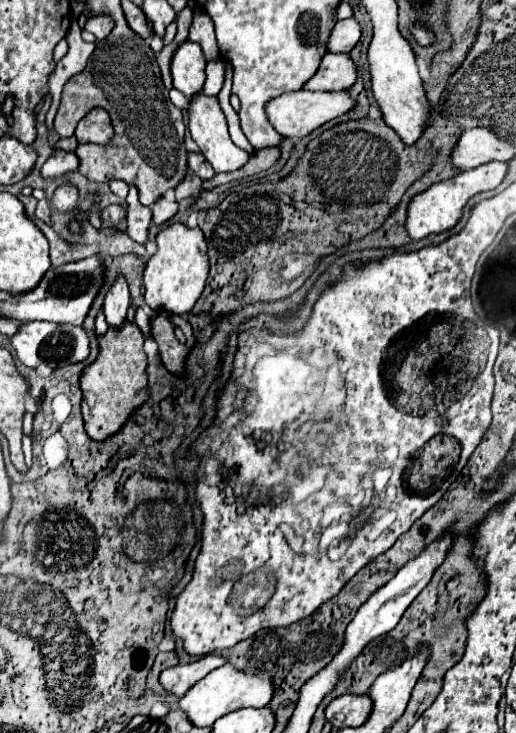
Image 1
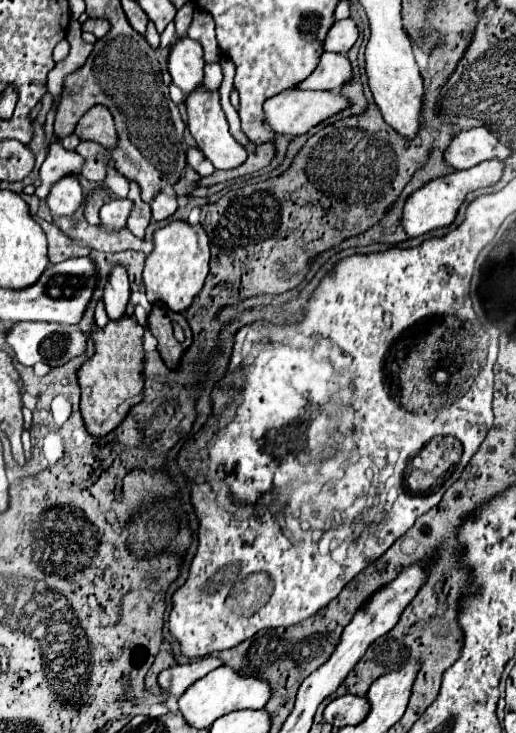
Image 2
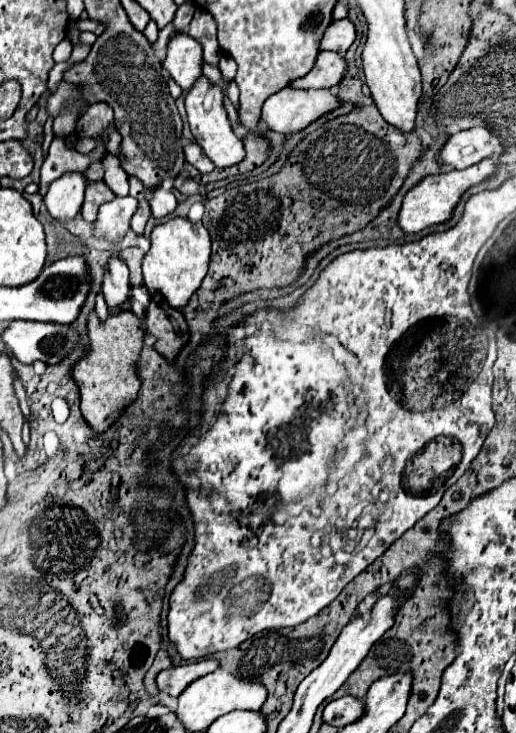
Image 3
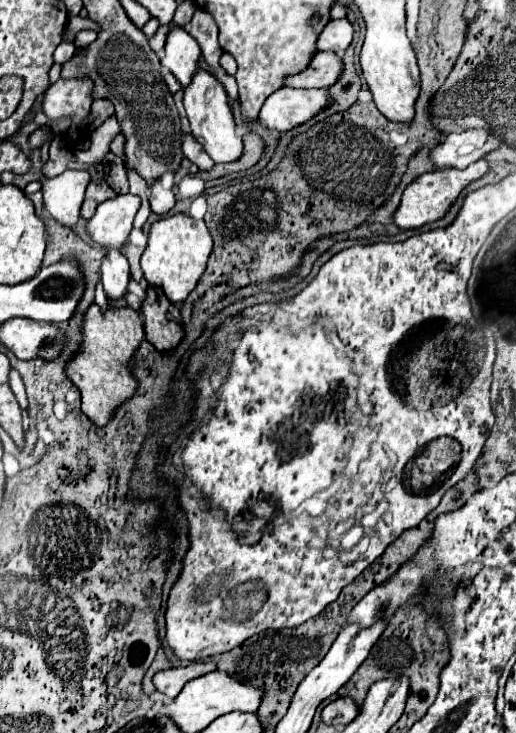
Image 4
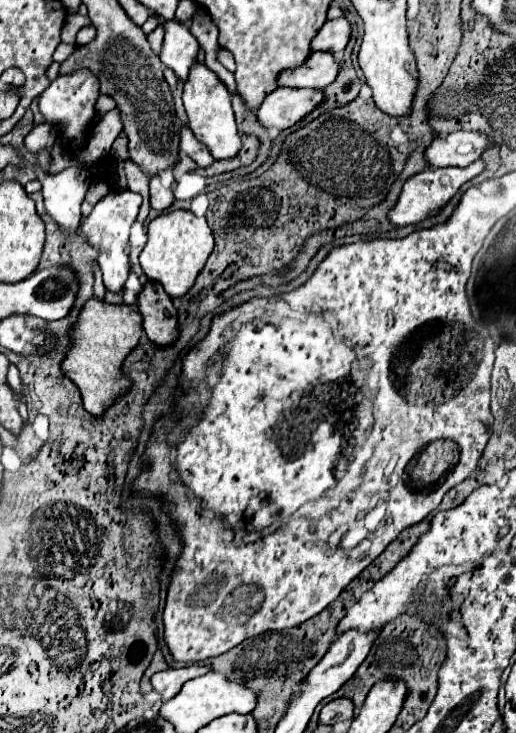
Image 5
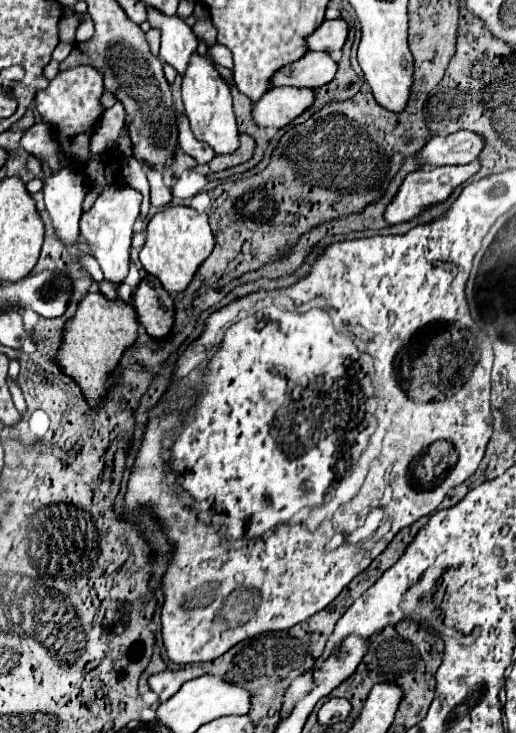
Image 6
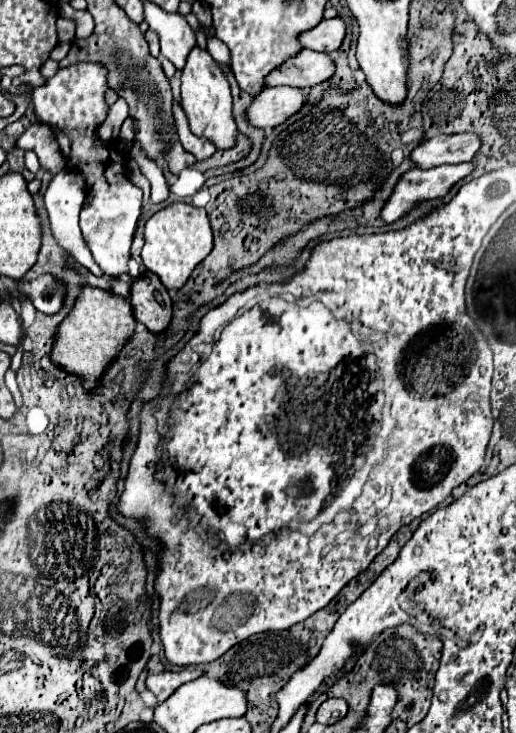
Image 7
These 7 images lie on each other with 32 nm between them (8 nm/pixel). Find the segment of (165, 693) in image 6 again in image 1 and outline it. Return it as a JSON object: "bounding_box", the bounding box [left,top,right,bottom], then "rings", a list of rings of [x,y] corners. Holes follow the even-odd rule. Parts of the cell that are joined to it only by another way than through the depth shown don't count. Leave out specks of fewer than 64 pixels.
{"bounding_box":[160,654,226,696],"rings":[[[208,654],[198,658],[196,662],[190,664],[178,664],[172,668],[166,668],[160,674],[160,684],[176,696],[184,696],[198,680],[202,680],[206,674],[210,674],[212,670],[220,668],[222,664],[226,664],[224,656],[218,654]]]}

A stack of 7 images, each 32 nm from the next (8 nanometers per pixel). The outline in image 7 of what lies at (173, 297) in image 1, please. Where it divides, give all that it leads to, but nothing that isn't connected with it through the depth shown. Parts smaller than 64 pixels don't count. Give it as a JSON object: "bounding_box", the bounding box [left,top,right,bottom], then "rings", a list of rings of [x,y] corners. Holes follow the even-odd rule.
{"bounding_box":[140,202,214,290],"rings":[[[182,202],[156,212],[146,222],[144,238],[146,238],[146,244],[140,254],[142,264],[148,272],[154,272],[168,290],[180,290],[188,282],[192,270],[210,254],[214,246],[206,210],[194,208]]]}

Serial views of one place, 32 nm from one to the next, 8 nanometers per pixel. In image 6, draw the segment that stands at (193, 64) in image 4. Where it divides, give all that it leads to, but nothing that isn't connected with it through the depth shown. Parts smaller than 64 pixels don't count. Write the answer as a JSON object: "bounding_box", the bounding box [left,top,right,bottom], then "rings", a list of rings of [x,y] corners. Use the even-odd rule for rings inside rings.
{"bounding_box":[148,8,198,76],"rings":[[[148,8],[148,20],[154,28],[162,30],[162,46],[160,58],[170,64],[180,76],[184,76],[188,68],[188,60],[198,48],[198,40],[192,28],[178,16],[164,16],[162,12]]]}

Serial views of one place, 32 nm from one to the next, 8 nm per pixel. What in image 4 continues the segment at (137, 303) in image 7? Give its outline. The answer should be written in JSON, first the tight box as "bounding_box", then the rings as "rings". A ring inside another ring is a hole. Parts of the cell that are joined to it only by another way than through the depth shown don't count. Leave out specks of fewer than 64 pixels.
{"bounding_box":[142,288,184,352],"rings":[[[148,288],[148,298],[142,308],[146,338],[158,352],[174,350],[184,336],[180,310],[170,304],[160,288]]]}

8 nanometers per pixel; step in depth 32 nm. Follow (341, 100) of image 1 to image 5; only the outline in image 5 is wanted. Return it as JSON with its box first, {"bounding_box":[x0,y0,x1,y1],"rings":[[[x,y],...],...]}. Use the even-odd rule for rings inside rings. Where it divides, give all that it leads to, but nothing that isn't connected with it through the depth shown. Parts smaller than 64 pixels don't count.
{"bounding_box":[258,88,324,130],"rings":[[[276,88],[268,94],[258,108],[258,122],[264,128],[286,130],[306,118],[324,100],[322,90],[298,90],[298,88]]]}

